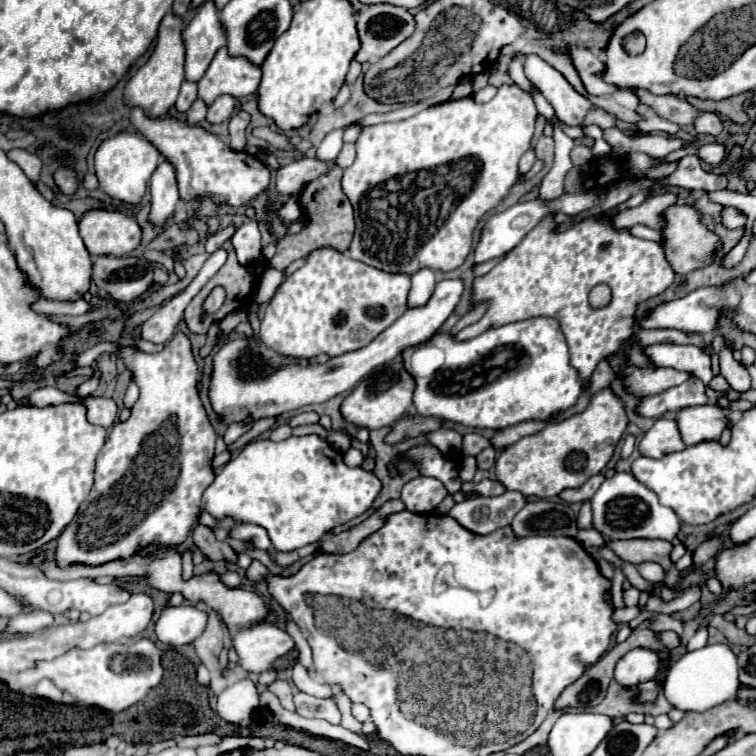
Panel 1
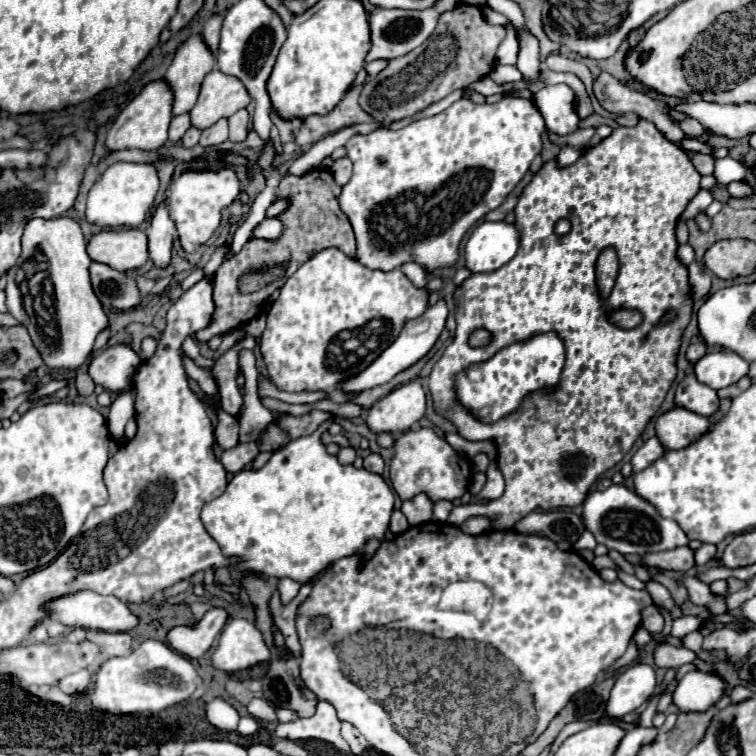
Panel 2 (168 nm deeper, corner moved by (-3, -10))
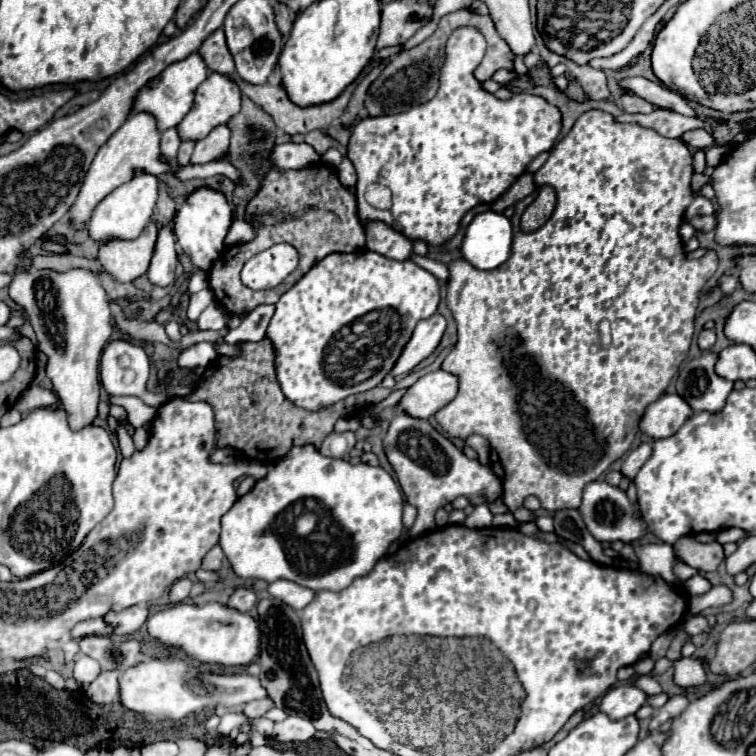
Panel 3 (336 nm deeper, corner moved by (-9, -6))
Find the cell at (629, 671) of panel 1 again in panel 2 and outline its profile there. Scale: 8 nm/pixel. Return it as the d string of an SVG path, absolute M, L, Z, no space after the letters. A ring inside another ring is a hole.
M632 664L618 674L606 704L606 714L622 718L646 704L656 690L656 672L648 664Z

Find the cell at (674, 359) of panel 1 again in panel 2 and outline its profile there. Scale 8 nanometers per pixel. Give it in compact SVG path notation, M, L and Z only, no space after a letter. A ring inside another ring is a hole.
M736 352L706 354L694 364L696 378L714 390L738 382L742 376L746 376L746 372L748 372L748 362L742 360L742 356L738 356Z

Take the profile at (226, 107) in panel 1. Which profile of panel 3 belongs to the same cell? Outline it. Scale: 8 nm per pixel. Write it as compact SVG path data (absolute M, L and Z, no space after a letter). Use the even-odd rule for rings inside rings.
M216 126L206 138L198 140L190 158L190 164L208 164L214 160L222 160L228 152L230 130L228 126Z

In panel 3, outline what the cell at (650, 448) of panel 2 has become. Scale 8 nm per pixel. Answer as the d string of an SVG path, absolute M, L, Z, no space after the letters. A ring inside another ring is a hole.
M640 444L636 450L632 450L630 454L628 454L628 458L624 460L624 464L622 464L622 476L626 476L626 478L634 478L636 474L638 474L638 470L642 468L642 464L648 460L648 456L650 456L650 444Z

